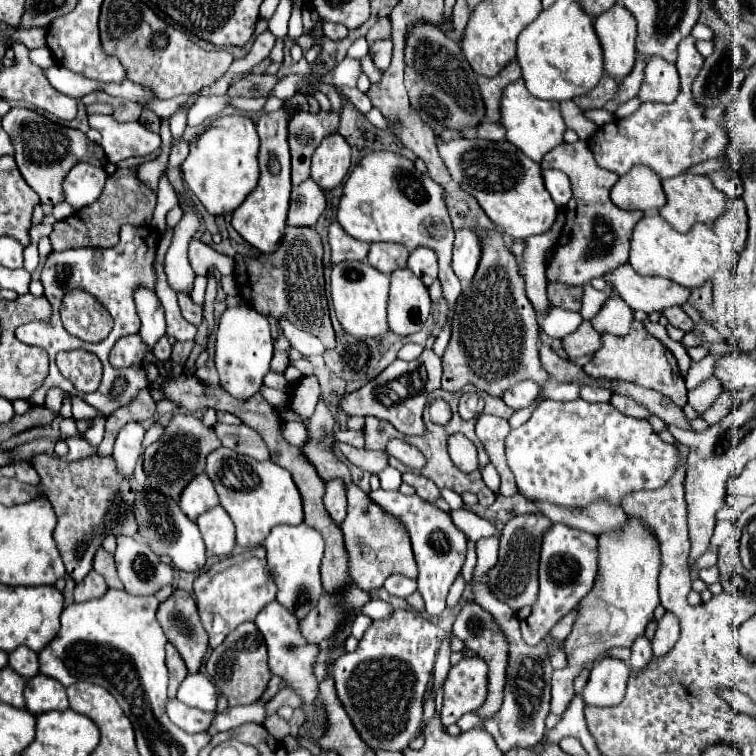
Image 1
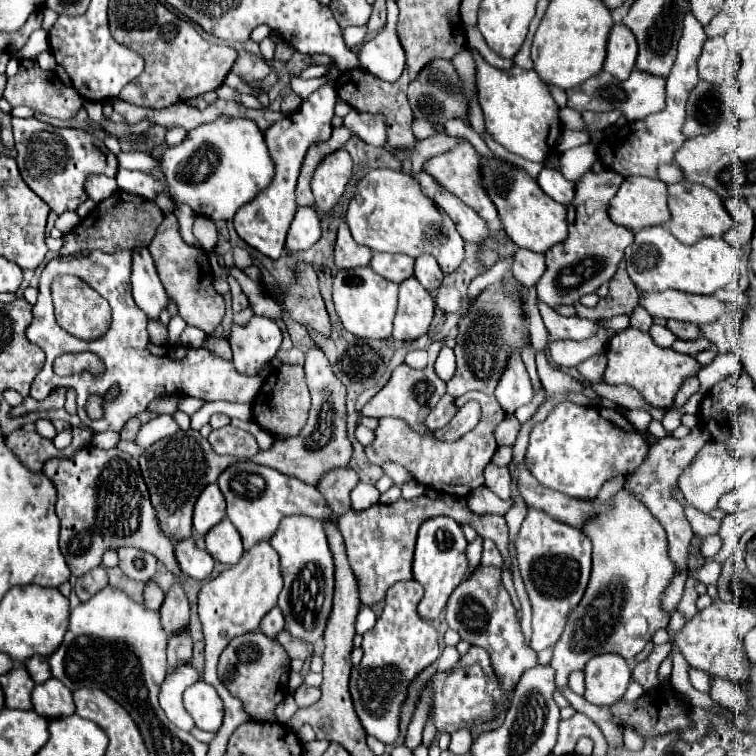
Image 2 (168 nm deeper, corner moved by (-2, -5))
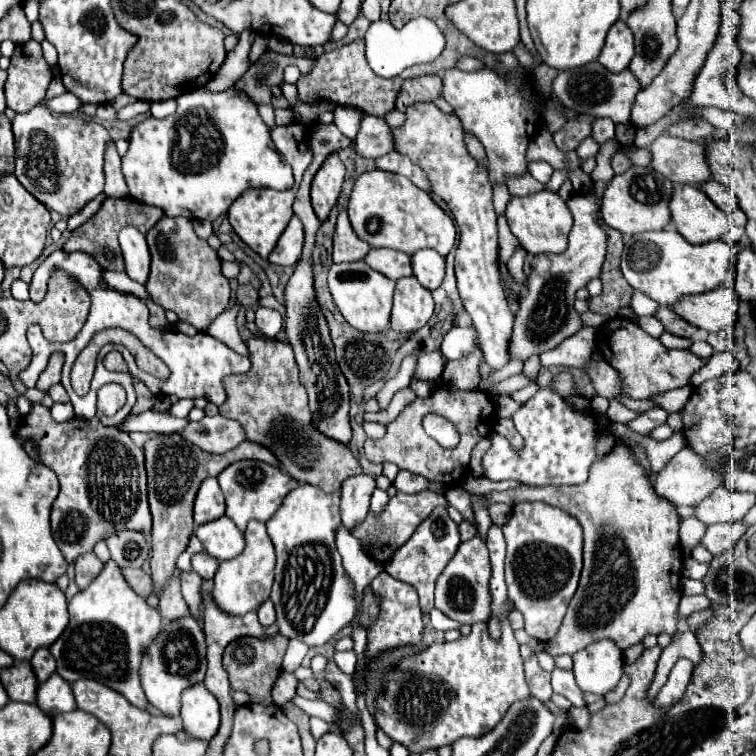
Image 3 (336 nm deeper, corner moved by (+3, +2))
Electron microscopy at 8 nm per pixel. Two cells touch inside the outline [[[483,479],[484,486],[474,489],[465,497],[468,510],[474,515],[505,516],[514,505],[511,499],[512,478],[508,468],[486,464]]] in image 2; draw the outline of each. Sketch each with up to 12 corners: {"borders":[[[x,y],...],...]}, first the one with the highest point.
{"borders":[[[486,464],[484,486],[499,499],[511,498],[508,468]],[[485,486],[465,497],[474,515],[505,516],[514,505],[511,498],[499,499]]]}

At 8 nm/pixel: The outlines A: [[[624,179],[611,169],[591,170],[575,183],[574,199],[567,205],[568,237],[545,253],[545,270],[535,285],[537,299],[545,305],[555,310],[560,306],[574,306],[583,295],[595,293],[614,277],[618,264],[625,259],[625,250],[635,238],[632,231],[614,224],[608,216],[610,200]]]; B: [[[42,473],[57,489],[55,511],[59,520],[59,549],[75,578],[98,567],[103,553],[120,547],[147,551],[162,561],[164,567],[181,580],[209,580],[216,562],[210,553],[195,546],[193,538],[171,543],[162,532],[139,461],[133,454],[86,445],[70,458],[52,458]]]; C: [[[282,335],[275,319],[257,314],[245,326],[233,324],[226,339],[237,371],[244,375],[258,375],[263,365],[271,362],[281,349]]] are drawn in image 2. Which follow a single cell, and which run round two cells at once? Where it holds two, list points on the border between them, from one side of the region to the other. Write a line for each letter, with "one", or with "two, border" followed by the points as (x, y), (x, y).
A: one
B: two, border (173, 544), (179, 568), (187, 577)
C: one

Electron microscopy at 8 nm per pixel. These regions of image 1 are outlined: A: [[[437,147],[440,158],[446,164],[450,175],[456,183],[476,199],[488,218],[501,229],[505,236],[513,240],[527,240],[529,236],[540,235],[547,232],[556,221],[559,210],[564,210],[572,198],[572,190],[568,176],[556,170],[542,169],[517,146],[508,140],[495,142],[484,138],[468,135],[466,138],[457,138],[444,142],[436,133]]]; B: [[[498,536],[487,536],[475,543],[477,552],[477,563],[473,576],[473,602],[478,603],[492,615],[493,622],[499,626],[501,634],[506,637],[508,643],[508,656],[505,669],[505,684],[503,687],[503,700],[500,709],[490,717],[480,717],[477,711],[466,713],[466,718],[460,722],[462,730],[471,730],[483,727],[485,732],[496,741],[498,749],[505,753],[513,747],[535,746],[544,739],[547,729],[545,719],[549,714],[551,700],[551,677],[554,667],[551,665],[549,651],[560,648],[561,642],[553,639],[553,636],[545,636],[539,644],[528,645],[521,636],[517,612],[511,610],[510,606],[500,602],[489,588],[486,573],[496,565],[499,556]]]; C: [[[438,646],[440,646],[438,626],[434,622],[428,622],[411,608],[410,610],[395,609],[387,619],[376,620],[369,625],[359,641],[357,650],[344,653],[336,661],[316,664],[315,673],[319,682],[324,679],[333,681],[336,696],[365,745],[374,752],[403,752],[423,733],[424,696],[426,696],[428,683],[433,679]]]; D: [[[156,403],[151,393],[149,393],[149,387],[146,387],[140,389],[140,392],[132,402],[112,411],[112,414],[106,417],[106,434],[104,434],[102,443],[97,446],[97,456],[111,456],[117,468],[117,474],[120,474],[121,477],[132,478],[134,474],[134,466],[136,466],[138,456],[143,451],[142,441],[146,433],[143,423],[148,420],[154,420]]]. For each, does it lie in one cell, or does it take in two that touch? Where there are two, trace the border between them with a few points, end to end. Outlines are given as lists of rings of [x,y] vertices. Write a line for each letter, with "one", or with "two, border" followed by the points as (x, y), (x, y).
A: two, border (543, 169), (541, 175), (545, 189), (559, 209)
B: one
C: one
D: two, border (142, 423), (140, 421), (129, 421), (118, 431), (111, 455)

